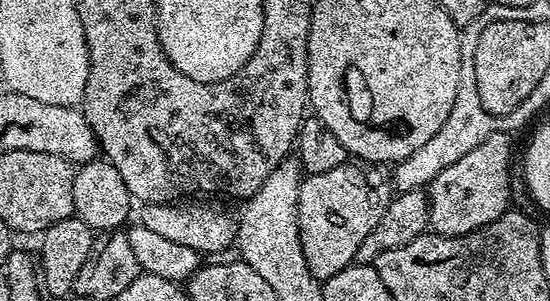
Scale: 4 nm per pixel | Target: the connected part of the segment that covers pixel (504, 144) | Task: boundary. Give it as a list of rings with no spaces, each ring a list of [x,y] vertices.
[[[498,131],[477,149],[469,149],[461,161],[453,161],[449,169],[441,169],[426,188],[429,201],[429,227],[436,235],[457,237],[479,231],[497,221],[512,206],[511,203],[511,139],[506,131]]]

